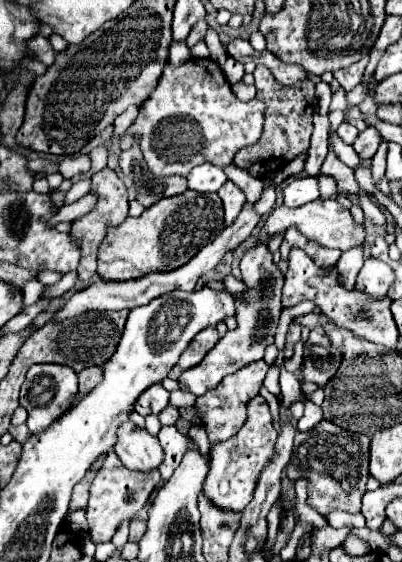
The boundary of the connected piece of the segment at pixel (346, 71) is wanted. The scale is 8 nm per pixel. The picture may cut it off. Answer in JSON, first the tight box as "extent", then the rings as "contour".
{"extent":[335,56,369,92],"contour":[[[363,56],[361,62],[355,62],[355,64],[351,64],[349,68],[343,68],[343,70],[337,70],[337,72],[335,72],[335,78],[339,80],[339,84],[341,84],[347,92],[353,90],[357,84],[361,84],[361,76],[363,76],[363,70],[365,70],[367,62],[369,62],[369,56]]]}

